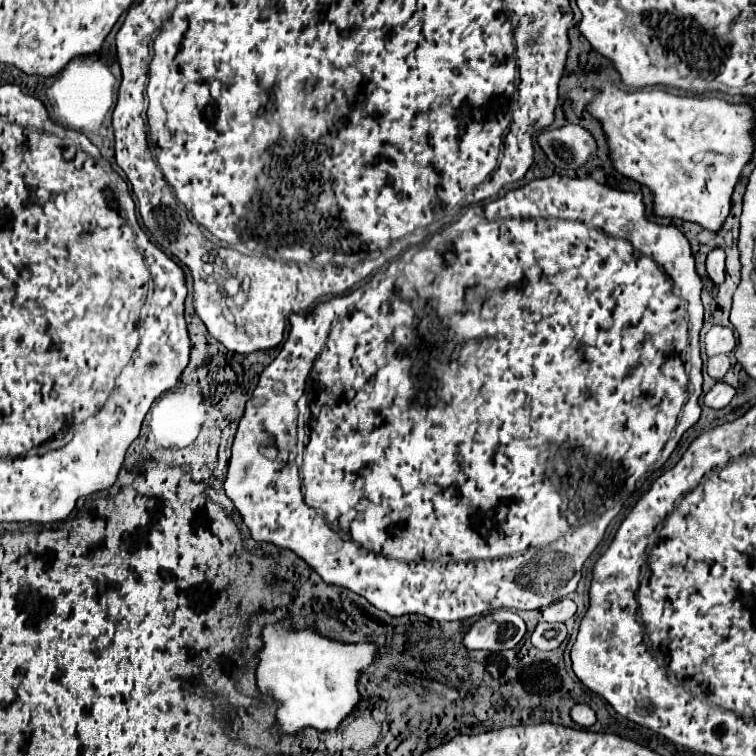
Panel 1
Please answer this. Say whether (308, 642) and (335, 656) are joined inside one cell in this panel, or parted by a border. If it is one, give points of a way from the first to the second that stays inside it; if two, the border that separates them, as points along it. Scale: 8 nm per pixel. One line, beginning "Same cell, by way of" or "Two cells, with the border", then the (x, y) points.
Same cell, by way of (320, 657)

